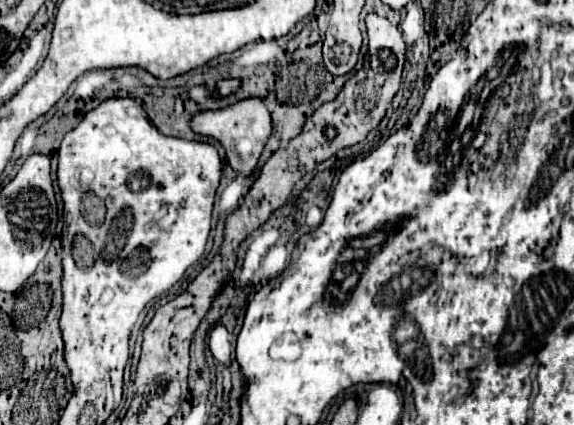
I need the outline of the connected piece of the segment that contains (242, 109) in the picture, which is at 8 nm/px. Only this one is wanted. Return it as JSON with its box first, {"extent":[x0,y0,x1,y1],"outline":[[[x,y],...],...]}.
{"extent":[191,99,273,177],"outline":[[[245,99],[219,111],[203,111],[195,115],[191,121],[191,127],[199,135],[217,139],[225,147],[229,165],[235,169],[235,173],[249,177],[257,169],[263,147],[267,145],[267,139],[271,137],[273,121],[271,121],[271,113],[267,111],[261,99]]]}

